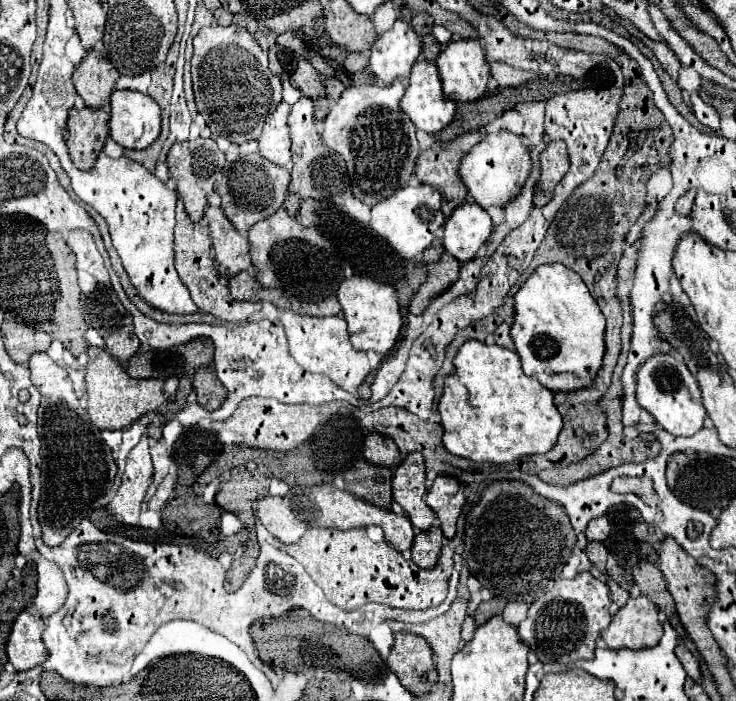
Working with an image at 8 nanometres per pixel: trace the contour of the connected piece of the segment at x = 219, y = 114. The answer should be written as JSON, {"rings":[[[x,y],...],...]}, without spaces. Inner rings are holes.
{"rings":[[[235,24],[201,28],[193,46],[191,74],[195,104],[211,132],[235,144],[257,140],[265,118],[281,102],[281,78],[269,70],[267,52],[259,48],[253,34]]]}

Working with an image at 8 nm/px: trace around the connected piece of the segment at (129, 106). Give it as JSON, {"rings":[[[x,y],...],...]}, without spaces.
{"rings":[[[115,90],[111,96],[111,138],[129,150],[145,150],[161,134],[159,104],[141,92]]]}

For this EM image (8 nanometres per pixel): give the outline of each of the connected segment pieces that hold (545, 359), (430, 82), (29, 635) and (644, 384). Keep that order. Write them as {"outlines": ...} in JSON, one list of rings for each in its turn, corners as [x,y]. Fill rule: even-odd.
{"outlines":[[[[563,264],[539,266],[529,280],[515,294],[515,322],[511,328],[517,354],[523,364],[523,372],[533,376],[551,392],[575,392],[589,388],[603,366],[605,354],[605,316],[601,314],[597,300],[589,294],[583,280]]],[[[419,60],[413,66],[411,82],[401,100],[401,108],[419,130],[429,134],[441,132],[453,122],[457,104],[445,96],[437,64]]],[[[27,610],[17,616],[7,640],[7,656],[17,672],[41,666],[49,658],[49,650],[41,640],[43,630],[45,624],[39,616]]],[[[669,354],[651,356],[637,372],[637,402],[645,408],[667,432],[675,436],[693,436],[703,428],[707,416],[701,402],[701,390],[685,362],[675,360]]]]}

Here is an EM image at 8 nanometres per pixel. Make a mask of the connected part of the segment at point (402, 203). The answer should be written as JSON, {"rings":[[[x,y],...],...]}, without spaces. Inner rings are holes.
{"rings":[[[425,184],[401,188],[393,196],[371,208],[371,228],[383,240],[387,240],[397,250],[399,256],[407,260],[419,258],[423,250],[431,246],[435,232],[443,224],[445,218],[441,218],[441,194],[433,186],[425,186]]]}

